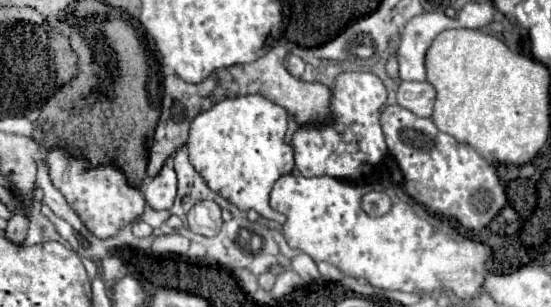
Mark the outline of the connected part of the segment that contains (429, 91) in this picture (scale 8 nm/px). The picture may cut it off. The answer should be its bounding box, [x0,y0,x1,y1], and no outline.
[396,82,436,118]

